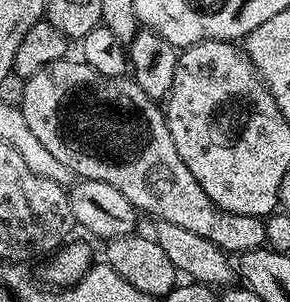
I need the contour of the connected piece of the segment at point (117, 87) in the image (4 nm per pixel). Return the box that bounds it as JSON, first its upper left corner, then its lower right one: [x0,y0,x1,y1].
[20,58,265,254]

